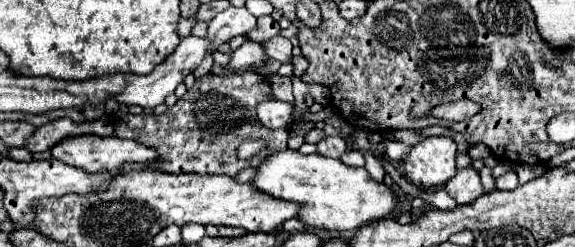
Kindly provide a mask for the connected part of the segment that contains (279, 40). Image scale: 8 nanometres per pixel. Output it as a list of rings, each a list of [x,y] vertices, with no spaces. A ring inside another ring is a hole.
[[[275,37],[275,39],[269,39],[263,43],[267,55],[271,59],[277,59],[281,63],[289,63],[291,61],[291,41],[285,39],[285,37]]]

